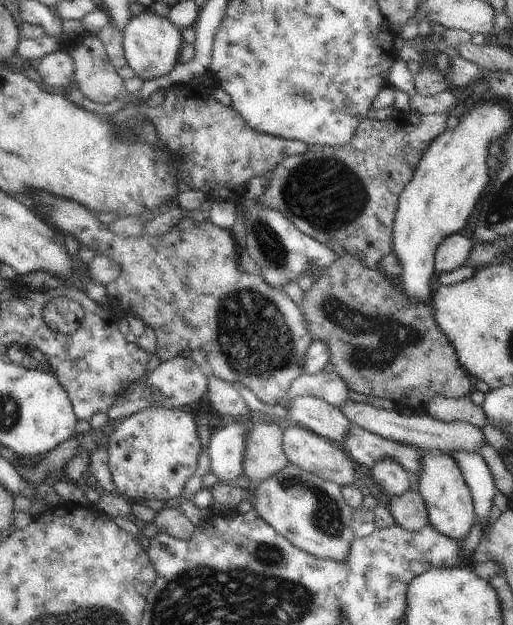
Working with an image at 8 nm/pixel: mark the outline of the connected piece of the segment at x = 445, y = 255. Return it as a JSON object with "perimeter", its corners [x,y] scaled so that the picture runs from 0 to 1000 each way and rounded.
{"perimeter":[[[887,373],[873,378],[848,403],[848,432],[856,437],[887,432],[906,422],[924,387],[916,381]]]}

